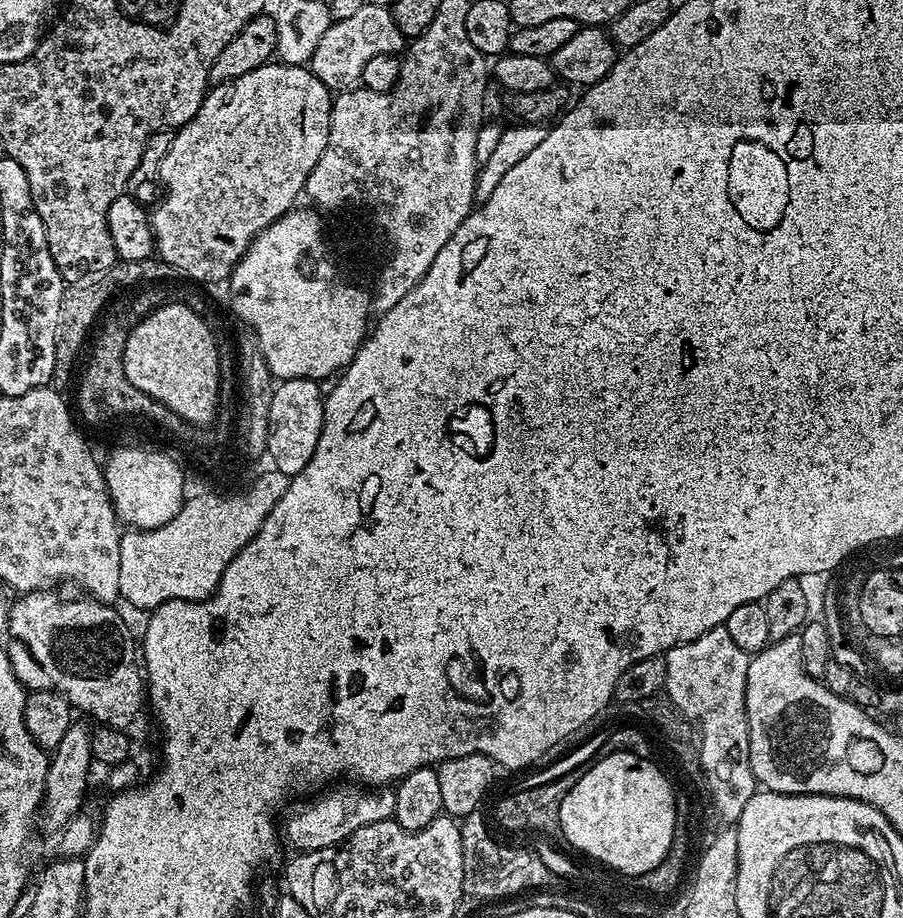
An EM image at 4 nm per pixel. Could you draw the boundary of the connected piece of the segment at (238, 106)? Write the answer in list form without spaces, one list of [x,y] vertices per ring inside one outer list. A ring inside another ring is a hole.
[[[269,62],[258,66],[258,70],[250,70],[250,74],[242,74],[238,78],[228,80],[224,84],[215,85],[205,96],[198,114],[183,128],[171,137],[170,143],[165,147],[164,157],[160,159],[158,180],[162,185],[162,199],[151,209],[152,234],[156,237],[156,252],[159,259],[167,264],[173,264],[177,273],[189,276],[192,280],[201,280],[204,284],[216,284],[227,281],[236,268],[236,264],[246,254],[246,250],[254,242],[254,238],[262,230],[266,230],[278,218],[291,212],[296,199],[301,199],[306,178],[310,178],[310,170],[322,158],[322,150],[326,150],[326,142],[330,134],[330,114],[332,113],[333,93],[327,86],[312,73],[311,67],[298,64],[285,64],[283,62]]]

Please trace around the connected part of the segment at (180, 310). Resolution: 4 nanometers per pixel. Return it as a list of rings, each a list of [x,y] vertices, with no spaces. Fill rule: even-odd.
[[[167,302],[142,317],[125,336],[126,378],[159,404],[181,416],[189,425],[211,425],[219,402],[219,354],[213,325],[195,313],[187,303]]]

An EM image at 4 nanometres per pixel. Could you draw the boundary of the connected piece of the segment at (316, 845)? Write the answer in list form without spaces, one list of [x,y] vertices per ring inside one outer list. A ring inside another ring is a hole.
[[[364,786],[348,787],[352,788],[336,788],[333,792],[318,797],[313,804],[302,805],[300,812],[294,813],[285,824],[283,821],[283,839],[285,836],[296,847],[297,853],[313,852],[341,844],[346,837],[354,834],[354,830],[358,830],[362,826],[370,826],[374,822],[393,819],[395,791],[369,790]]]

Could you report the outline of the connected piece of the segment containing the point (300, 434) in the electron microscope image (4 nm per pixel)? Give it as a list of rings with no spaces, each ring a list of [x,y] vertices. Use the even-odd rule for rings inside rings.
[[[290,378],[281,380],[272,389],[270,398],[270,430],[268,431],[268,446],[266,456],[272,459],[271,467],[277,472],[286,474],[289,478],[298,474],[298,470],[304,469],[306,462],[314,458],[314,450],[318,450],[318,438],[322,434],[322,422],[324,421],[325,393],[320,392],[321,385],[310,378]]]

